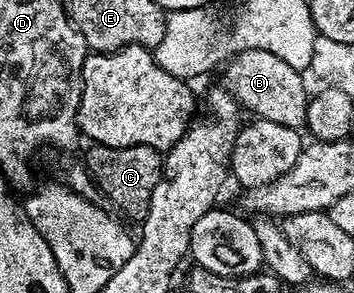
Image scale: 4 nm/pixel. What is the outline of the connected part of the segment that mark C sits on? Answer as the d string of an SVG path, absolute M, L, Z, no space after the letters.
M91 143L84 157L84 165L98 187L101 195L110 199L128 219L134 222L148 214L148 206L152 202L152 190L156 190L156 182L162 177L163 153L152 146L104 146Z

